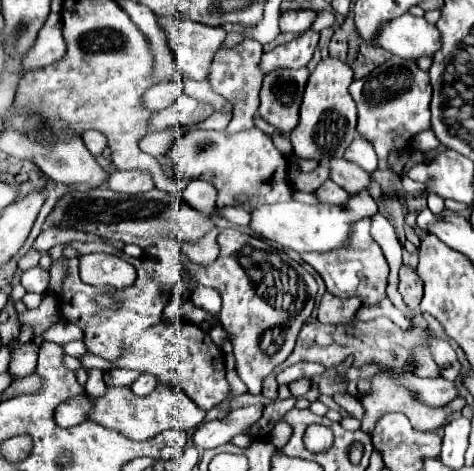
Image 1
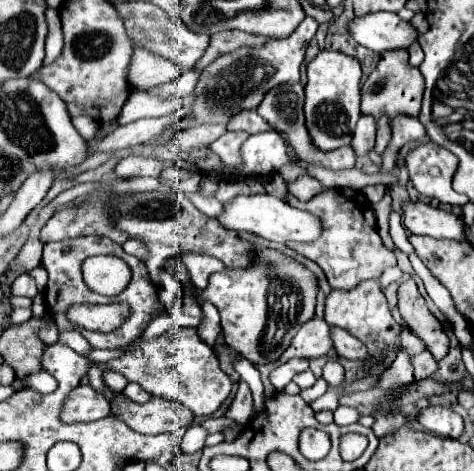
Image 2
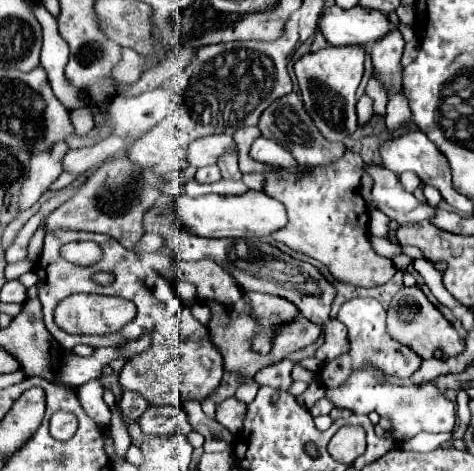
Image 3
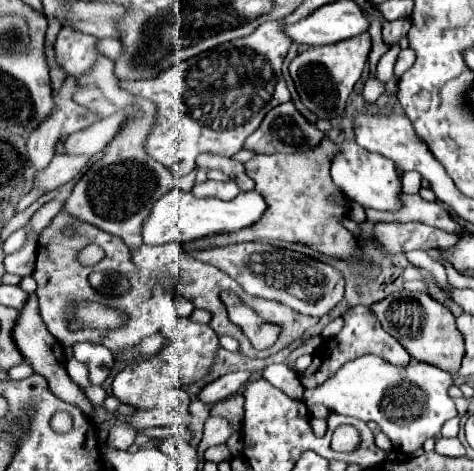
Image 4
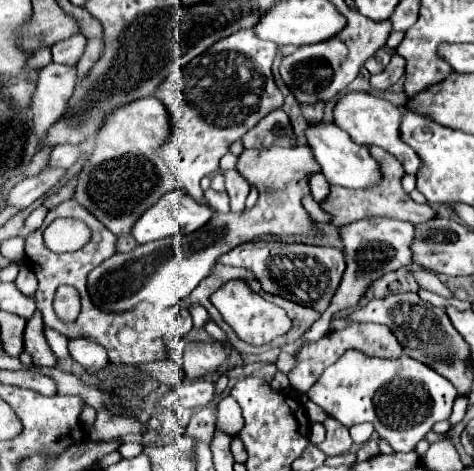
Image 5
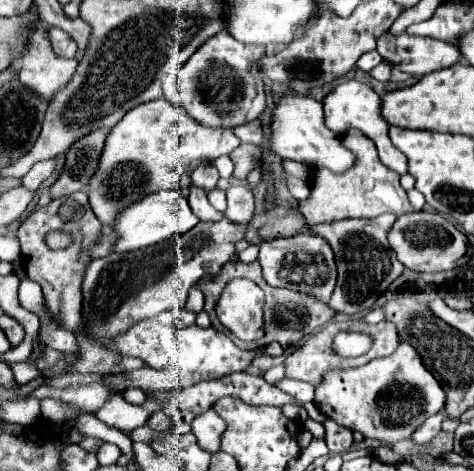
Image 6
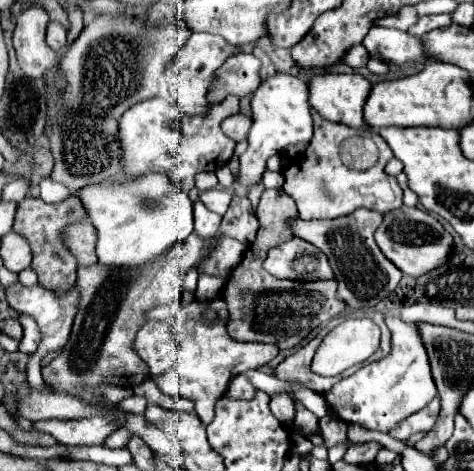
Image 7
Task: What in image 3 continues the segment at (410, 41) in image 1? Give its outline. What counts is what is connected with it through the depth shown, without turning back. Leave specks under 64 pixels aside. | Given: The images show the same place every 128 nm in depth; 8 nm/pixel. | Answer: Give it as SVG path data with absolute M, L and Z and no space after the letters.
M336 4L328 8L316 24L316 32L322 34L330 46L372 44L380 40L388 28L394 28L394 24L374 8L354 6L344 10Z

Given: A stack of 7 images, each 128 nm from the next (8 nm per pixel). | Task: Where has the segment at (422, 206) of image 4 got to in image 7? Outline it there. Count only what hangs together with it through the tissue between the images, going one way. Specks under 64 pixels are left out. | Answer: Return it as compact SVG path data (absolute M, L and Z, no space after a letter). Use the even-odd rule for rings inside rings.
M312 108L312 118L314 118L314 136L306 144L306 148L294 158L292 156L288 158L282 154L282 162L284 162L282 190L296 202L298 216L302 220L312 220L312 218L346 216L348 212L354 212L356 208L372 208L380 214L400 208L402 206L402 188L398 186L394 176L388 176L384 172L384 166L388 164L388 160L394 158L388 144L372 128L364 130L364 128L352 128L352 126L344 126L340 122L324 120L314 108ZM356 134L360 134L360 136L370 134L380 148L378 164L368 168L366 172L348 170L340 162L340 156L338 156L340 142L350 136L356 136Z

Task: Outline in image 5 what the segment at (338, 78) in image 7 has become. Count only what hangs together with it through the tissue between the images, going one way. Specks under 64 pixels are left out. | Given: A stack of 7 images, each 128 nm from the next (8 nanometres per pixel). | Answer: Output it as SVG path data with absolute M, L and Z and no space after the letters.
M348 92L334 106L334 124L344 132L348 132L356 144L374 144L384 148L386 152L390 152L402 162L406 174L414 174L420 166L420 160L416 158L416 152L400 140L400 134L398 134L400 118L402 118L402 110L398 106L390 104L384 98L372 96L368 92Z

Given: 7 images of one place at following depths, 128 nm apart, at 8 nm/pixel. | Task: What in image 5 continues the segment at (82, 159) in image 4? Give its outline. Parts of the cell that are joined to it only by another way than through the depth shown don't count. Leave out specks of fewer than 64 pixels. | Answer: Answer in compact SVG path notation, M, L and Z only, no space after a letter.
M56 168L56 170L46 170L38 176L32 176L32 178L26 178L22 182L18 182L6 196L4 200L4 206L16 206L20 210L28 208L34 200L38 200L40 196L44 196L62 176L64 176L64 168Z

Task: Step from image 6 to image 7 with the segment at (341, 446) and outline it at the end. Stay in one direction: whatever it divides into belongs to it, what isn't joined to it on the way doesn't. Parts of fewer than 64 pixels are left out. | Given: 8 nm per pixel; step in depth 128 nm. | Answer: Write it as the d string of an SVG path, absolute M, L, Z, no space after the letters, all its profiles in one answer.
M328 415L319 420L319 427L322 431L324 444L327 448L346 440L348 424L335 415Z

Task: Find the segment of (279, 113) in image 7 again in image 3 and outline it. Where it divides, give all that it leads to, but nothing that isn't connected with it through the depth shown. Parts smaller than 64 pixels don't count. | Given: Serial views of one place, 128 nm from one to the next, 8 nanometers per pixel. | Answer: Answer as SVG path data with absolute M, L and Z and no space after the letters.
M368 162L364 164L362 172L374 180L368 202L380 212L384 212L390 220L404 224L430 220L434 216L434 210L430 206L418 202L414 194L404 190L404 186L392 170L376 162Z

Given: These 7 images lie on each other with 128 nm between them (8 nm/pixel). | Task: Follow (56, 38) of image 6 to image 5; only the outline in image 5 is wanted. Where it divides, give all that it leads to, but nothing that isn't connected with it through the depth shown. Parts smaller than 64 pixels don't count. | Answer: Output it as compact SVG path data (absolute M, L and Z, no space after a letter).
M74 34L66 40L60 40L52 46L52 56L54 56L54 62L58 64L76 64L78 58L82 56L84 52L84 46L86 46L86 38L82 34Z

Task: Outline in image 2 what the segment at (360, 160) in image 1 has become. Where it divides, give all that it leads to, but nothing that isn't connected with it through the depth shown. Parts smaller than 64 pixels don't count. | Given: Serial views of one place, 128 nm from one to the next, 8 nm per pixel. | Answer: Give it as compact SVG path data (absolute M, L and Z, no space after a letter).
M362 114L356 130L354 130L354 138L352 138L352 148L358 156L366 156L368 150L374 146L376 140L376 124L374 118L370 114Z

